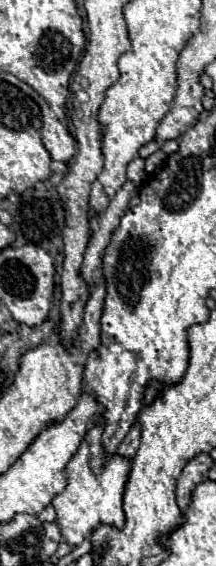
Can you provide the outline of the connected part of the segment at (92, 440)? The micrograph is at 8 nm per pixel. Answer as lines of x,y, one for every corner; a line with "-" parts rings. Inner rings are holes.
98,416
94,426
88,428
78,452
66,466
66,478
68,478
66,490
62,494
56,494
56,498
52,500
52,506
58,512
56,522
60,524
64,540
72,548
78,546
100,524
112,524
118,528
124,526
122,496
130,474
130,460
120,458
120,454
104,454
100,442
102,432
104,426
100,426
100,416
-
82,518
86,518
86,522
82,522

